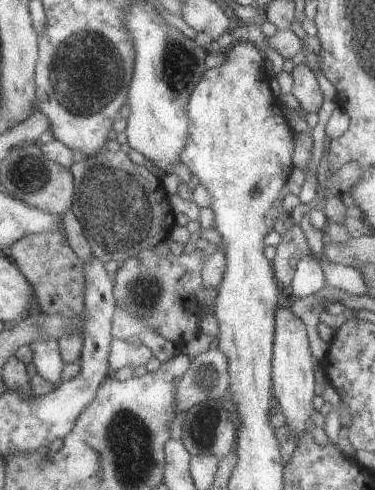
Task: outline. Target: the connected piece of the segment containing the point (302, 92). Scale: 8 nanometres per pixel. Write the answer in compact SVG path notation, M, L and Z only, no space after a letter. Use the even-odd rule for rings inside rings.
M306 62L295 65L291 71L292 84L289 92L296 98L300 106L300 113L318 112L322 94L318 90L316 78L310 72Z

